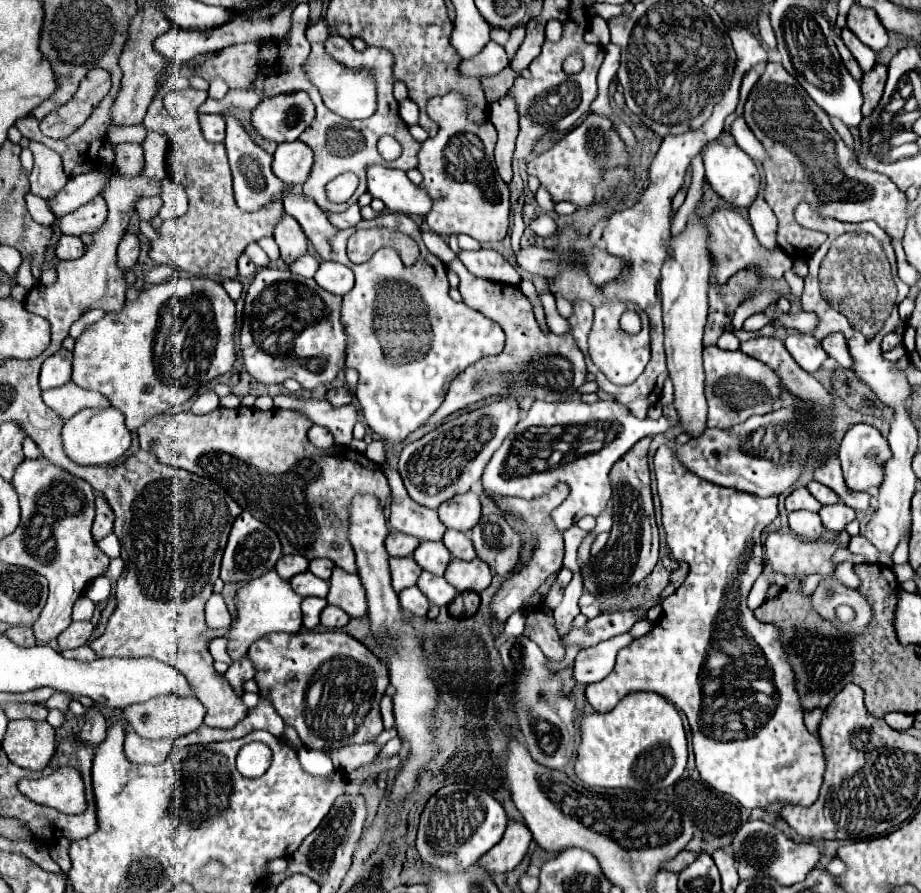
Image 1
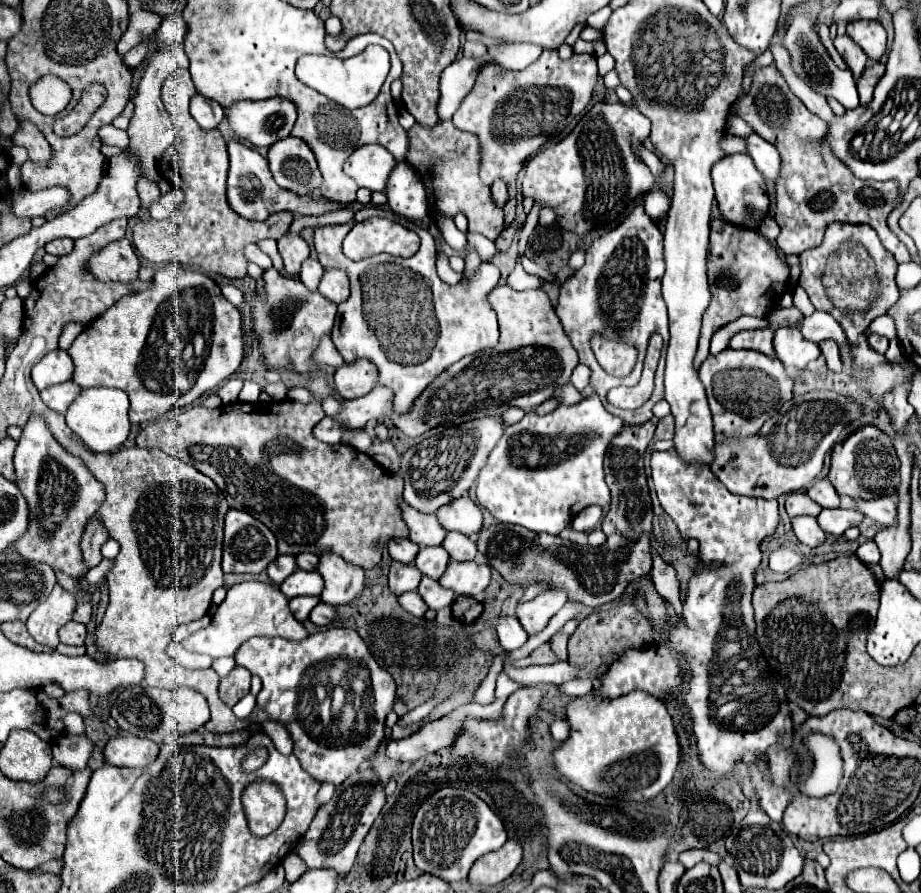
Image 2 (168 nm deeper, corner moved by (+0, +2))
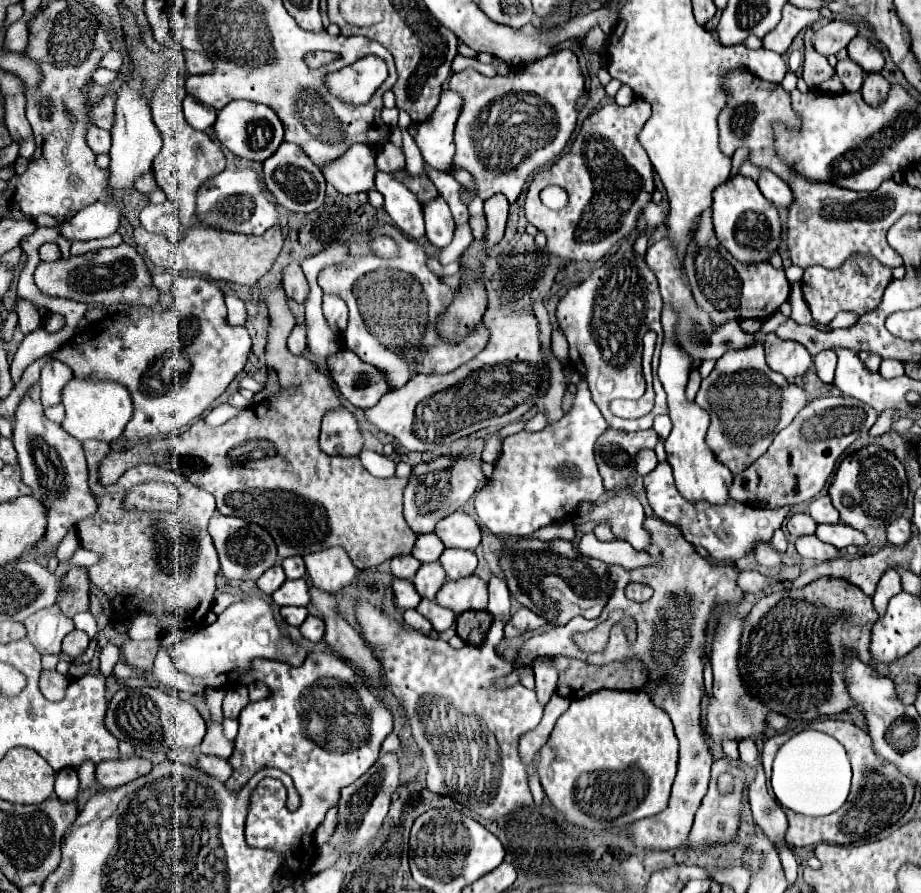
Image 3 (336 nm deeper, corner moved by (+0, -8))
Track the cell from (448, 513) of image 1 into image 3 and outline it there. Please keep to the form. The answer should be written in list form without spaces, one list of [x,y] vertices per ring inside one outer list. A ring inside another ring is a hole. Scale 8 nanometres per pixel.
[[[454,511],[436,523],[434,533],[446,547],[458,549],[476,549],[480,543],[480,527],[464,511]]]

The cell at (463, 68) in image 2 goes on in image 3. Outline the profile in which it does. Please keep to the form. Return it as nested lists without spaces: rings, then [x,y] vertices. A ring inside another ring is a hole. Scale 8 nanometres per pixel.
[[[444,89],[434,115],[416,125],[414,143],[418,145],[424,161],[438,171],[448,171],[454,155],[454,125],[462,109],[458,93]]]

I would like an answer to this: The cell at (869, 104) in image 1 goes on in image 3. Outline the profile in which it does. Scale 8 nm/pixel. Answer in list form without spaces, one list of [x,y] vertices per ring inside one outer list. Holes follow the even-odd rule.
[[[868,73],[866,79],[864,79],[864,85],[862,85],[860,93],[862,93],[862,97],[864,97],[866,103],[870,103],[870,105],[876,107],[880,101],[886,99],[888,91],[890,91],[890,83],[880,73]]]

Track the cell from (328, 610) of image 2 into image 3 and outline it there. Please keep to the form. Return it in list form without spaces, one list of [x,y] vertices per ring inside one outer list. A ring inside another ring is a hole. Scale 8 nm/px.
[[[308,615],[308,619],[300,625],[300,633],[308,641],[314,641],[314,643],[322,641],[322,637],[324,637],[324,621],[320,617]]]

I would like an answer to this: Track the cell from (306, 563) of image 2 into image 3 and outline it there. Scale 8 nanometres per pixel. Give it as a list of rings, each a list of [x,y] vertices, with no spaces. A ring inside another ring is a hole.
[[[302,557],[282,559],[280,565],[282,565],[284,573],[286,573],[286,579],[300,579],[300,577],[304,577],[304,573],[306,573],[306,567],[304,567]]]

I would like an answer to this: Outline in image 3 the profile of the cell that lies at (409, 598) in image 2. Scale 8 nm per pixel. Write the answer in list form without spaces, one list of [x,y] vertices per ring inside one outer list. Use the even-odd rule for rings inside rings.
[[[416,609],[404,611],[404,621],[406,621],[412,629],[416,629],[416,631],[420,631],[420,633],[424,633],[424,635],[430,635],[430,631],[432,631],[432,625],[428,623],[428,619],[424,619]]]

